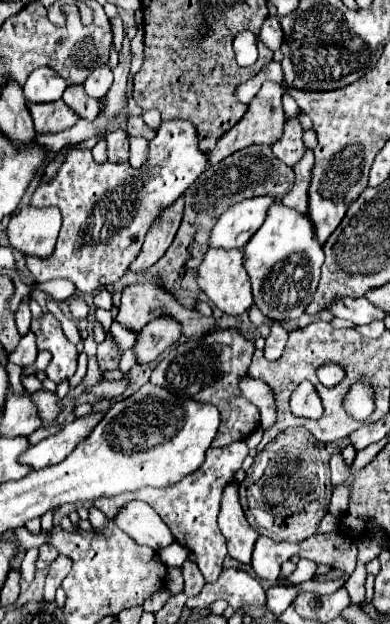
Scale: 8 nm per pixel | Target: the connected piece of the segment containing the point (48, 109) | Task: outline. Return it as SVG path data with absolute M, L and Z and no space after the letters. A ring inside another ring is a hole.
M62 99L60 101L52 101L52 103L30 103L28 101L28 109L34 121L34 129L36 133L58 133L64 131L68 127L72 127L78 121L78 115L68 109Z

